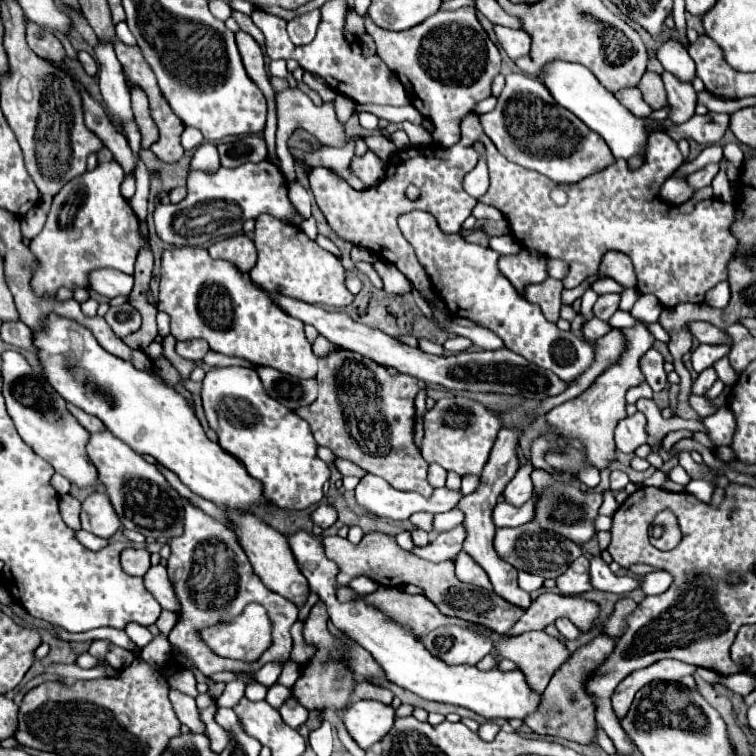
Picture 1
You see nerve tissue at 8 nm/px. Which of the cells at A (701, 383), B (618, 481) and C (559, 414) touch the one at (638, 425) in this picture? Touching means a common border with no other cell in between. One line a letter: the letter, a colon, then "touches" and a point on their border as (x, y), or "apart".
A: apart
B: apart
C: touches (613, 431)

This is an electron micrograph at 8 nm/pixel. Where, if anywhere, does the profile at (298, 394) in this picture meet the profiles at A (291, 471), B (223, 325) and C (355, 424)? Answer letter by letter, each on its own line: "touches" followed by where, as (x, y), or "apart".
A: touches (268, 393)
B: touches (285, 372)
C: touches (314, 399)

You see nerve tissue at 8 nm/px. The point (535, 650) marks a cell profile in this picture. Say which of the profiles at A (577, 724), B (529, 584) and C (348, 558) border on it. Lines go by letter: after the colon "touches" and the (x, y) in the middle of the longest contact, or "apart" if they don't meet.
A: touches (555, 672)
B: apart
C: touches (499, 631)

